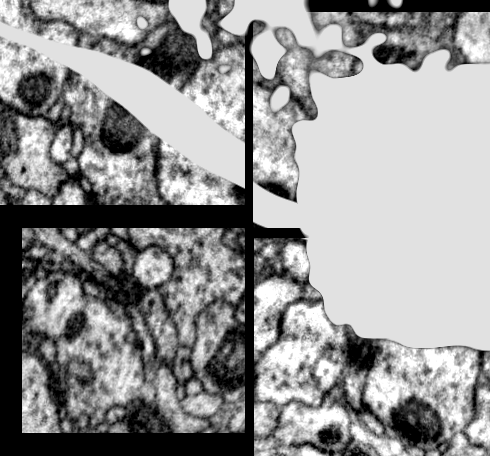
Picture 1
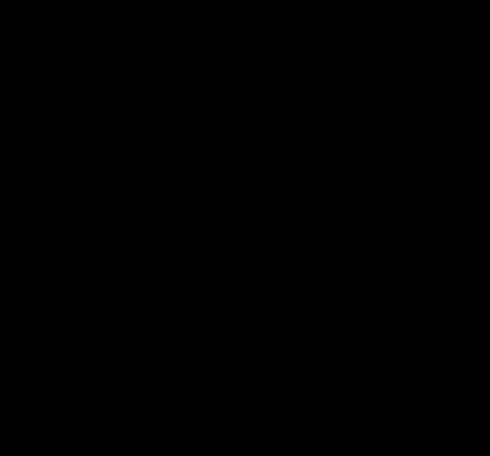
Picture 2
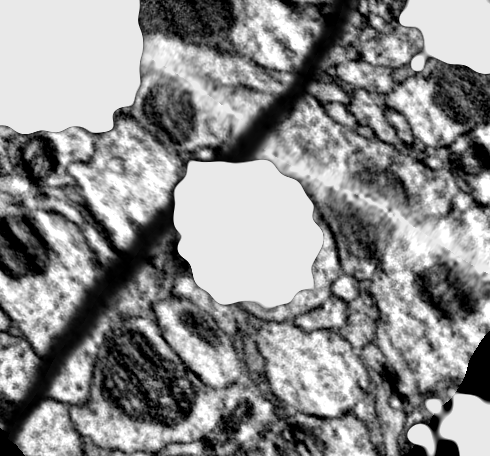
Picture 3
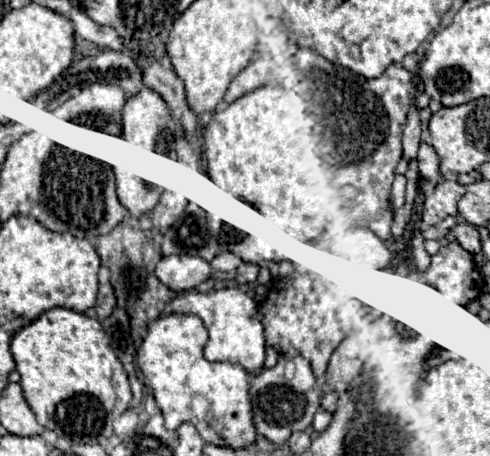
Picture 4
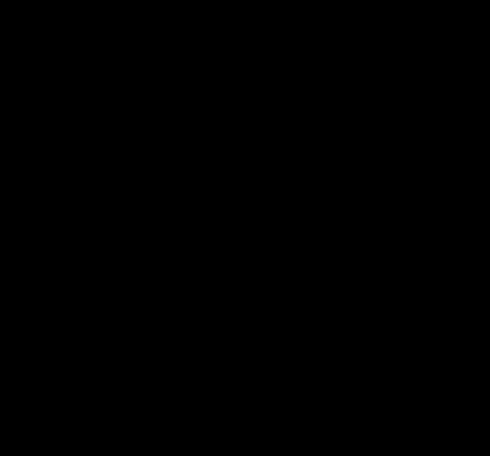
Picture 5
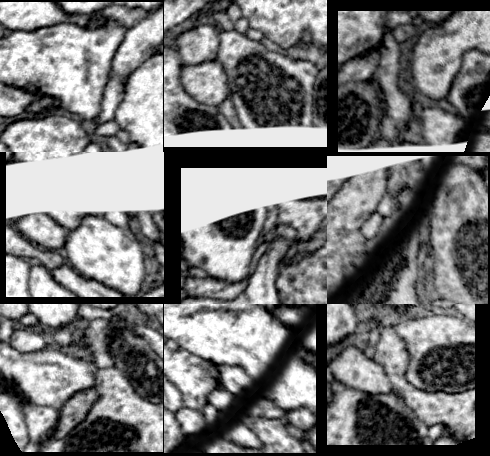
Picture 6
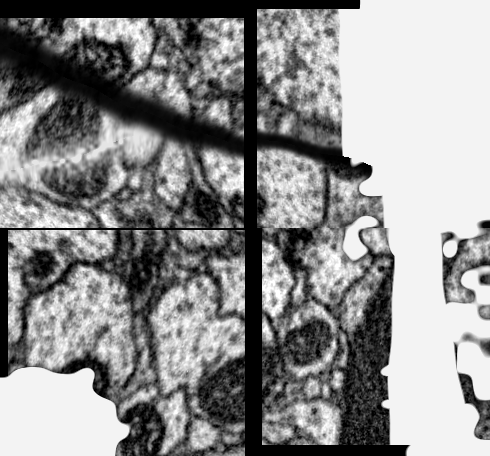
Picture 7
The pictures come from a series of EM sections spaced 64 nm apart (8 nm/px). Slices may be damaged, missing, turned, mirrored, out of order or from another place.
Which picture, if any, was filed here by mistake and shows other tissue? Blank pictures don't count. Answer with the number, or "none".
6

